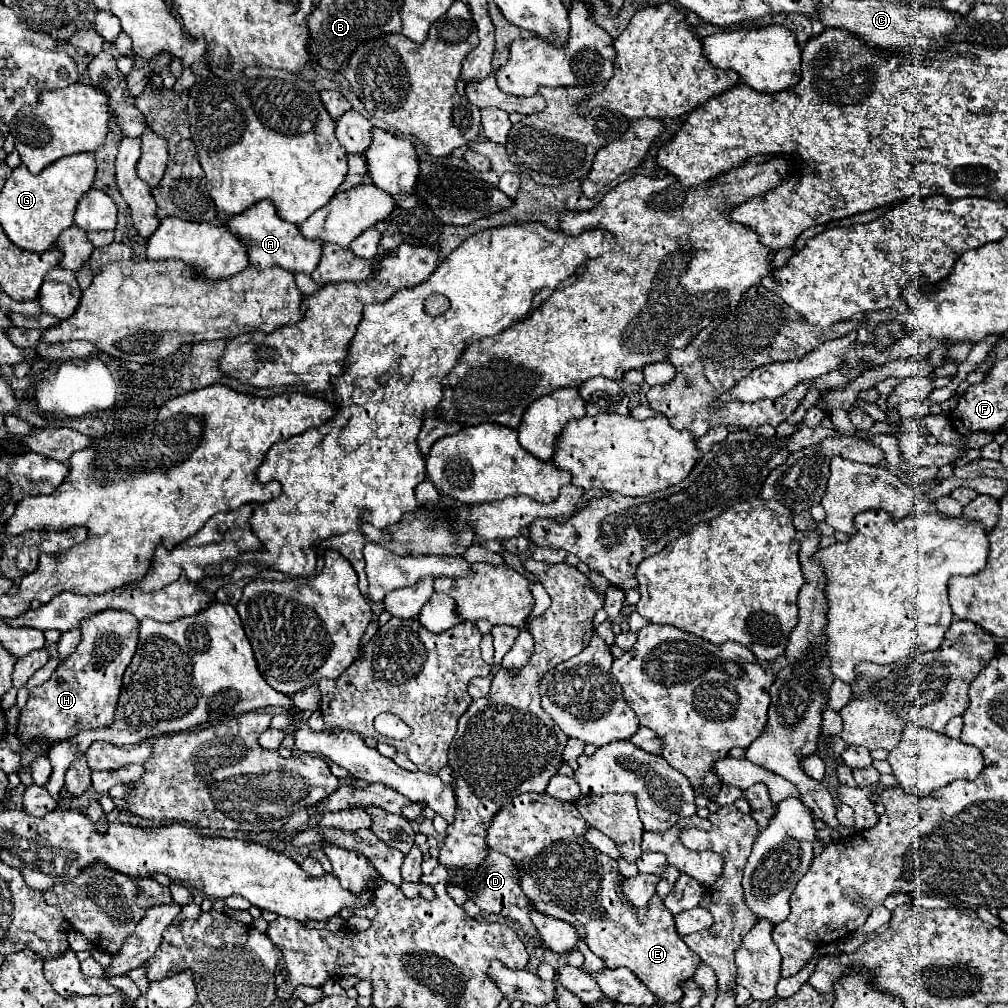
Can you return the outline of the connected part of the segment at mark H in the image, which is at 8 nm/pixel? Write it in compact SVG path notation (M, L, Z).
M120 610L100 612L80 624L82 642L42 686L30 690L26 706L20 710L16 738L20 744L58 744L78 732L108 728L114 724L116 704L122 690L122 676L138 644L138 620Z

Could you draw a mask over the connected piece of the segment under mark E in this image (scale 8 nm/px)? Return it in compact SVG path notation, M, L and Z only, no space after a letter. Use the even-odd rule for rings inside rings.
M570 836L544 848L536 860L524 860L518 868L530 904L576 926L580 938L606 960L608 968L630 968L660 1004L678 1004L682 1000L680 984L694 976L702 960L684 944L676 932L674 916L658 896L652 898L650 908L632 908L620 896L618 884L624 876L618 872L616 860L596 852L584 836Z

